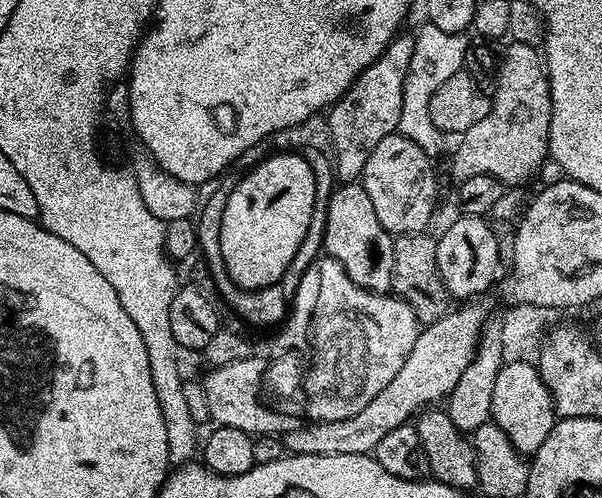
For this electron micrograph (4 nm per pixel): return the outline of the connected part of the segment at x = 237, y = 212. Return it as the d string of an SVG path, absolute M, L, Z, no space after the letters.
M289 150L269 155L243 175L236 185L231 185L228 201L220 214L220 253L236 287L267 290L285 279L286 266L290 266L294 254L298 254L298 246L302 246L302 238L306 238L306 230L310 230L310 218L314 214L314 174L303 155Z

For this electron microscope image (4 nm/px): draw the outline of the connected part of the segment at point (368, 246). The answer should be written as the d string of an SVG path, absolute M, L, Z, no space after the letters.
M344 182L333 191L328 203L328 221L324 231L324 248L352 276L352 281L373 290L381 287L380 280L386 281L393 275L393 237L378 222L370 194L366 194L363 183Z

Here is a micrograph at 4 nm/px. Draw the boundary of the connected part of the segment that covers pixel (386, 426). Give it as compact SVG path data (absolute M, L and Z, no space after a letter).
M464 302L461 308L453 307L444 316L432 324L423 325L416 333L416 341L406 358L402 362L402 370L394 374L392 381L366 405L358 414L345 420L322 420L309 423L309 428L298 426L294 431L283 437L285 449L289 453L301 456L366 456L375 453L378 442L390 434L390 430L398 430L398 426L409 423L421 410L427 409L435 400L443 401L454 390L458 378L462 378L462 370L472 361L472 357L480 343L481 335L486 327L484 308L476 302Z

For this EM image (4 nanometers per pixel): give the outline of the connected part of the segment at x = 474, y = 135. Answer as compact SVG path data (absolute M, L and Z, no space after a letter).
M509 43L509 48L500 56L500 73L496 79L496 86L491 93L492 109L482 122L474 122L470 130L466 130L460 137L460 145L452 156L452 172L457 181L465 180L478 174L490 174L498 178L506 186L512 186L519 180L527 178L531 172L540 168L543 160L549 159L548 131L552 117L552 91L548 85L548 69L544 63L541 49L534 45L523 43Z

